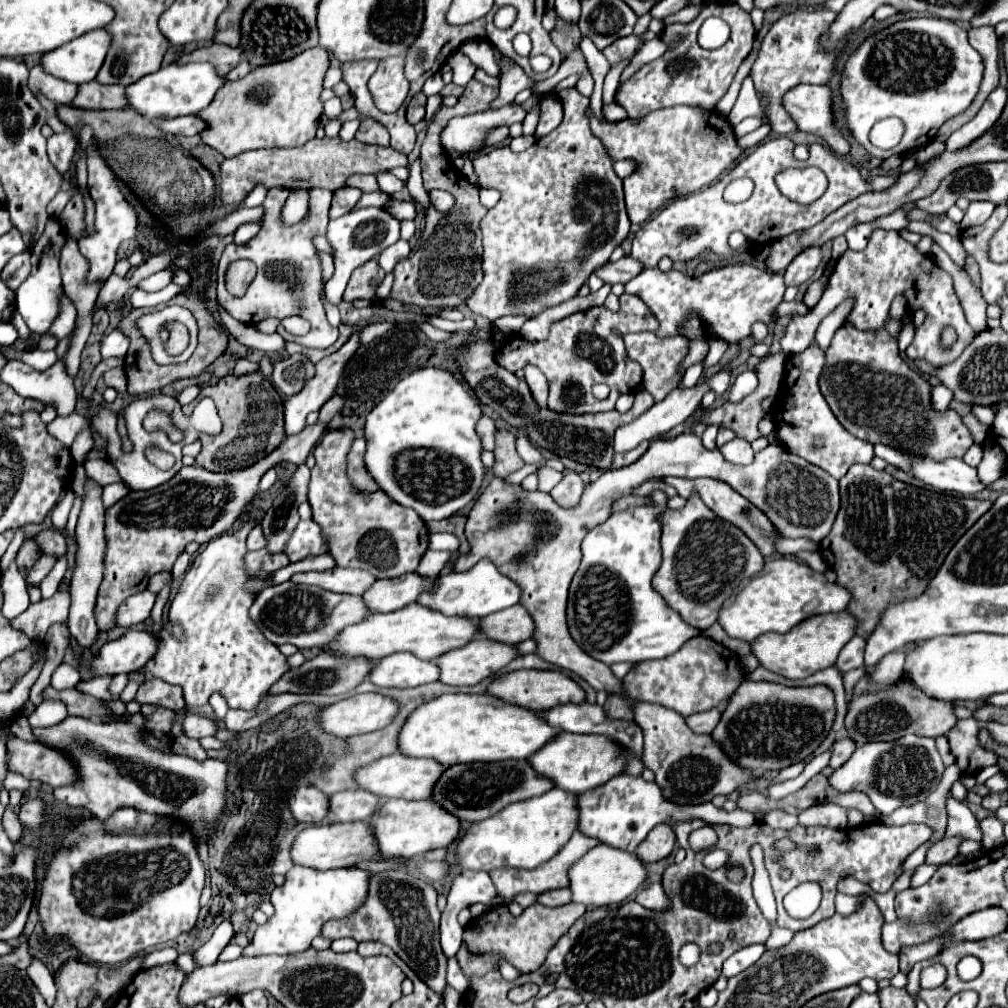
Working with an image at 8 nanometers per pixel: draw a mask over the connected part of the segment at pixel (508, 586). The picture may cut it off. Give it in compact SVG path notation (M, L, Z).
M480 560L468 572L452 572L452 574L440 576L438 586L432 592L424 592L418 598L418 602L444 612L446 616L460 614L460 616L470 616L470 618L484 618L492 612L498 612L498 610L518 604L520 602L520 586L516 582L508 580L506 576L502 576L490 560Z

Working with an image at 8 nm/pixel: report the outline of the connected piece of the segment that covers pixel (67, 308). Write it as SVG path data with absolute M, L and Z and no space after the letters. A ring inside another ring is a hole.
M62 292L60 297L60 313L56 316L56 320L50 326L50 332L58 338L64 338L72 332L74 328L74 320L76 320L76 308L72 304L72 300L66 296L66 292Z

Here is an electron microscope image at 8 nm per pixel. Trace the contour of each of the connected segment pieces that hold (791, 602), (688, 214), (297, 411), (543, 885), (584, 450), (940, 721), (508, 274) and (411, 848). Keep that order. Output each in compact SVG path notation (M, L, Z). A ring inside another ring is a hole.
M783 556L765 563L757 576L734 596L734 600L726 600L718 622L732 638L754 640L766 632L788 632L802 620L814 614L840 612L846 610L850 600L850 592L836 582L828 582L824 574L814 572L808 564L800 560L792 560Z
M776 136L776 138L766 140L764 144L754 148L748 156L744 156L738 162L738 166L734 166L730 172L726 172L716 184L672 202L668 208L664 208L660 214L656 214L652 220L648 220L636 232L630 256L634 260L640 260L644 264L644 268L656 268L664 256L668 256L672 262L688 262L688 260L698 258L704 252L714 252L722 258L732 258L738 254L746 254L746 250L750 252L758 246L780 240L792 232L812 228L818 222L822 222L830 212L834 212L842 204L854 200L856 196L866 194L866 192L884 192L890 188L890 184L894 184L898 180L896 174L882 174L882 176L874 176L874 178L866 180L866 178L862 178L860 170L850 160L838 156L836 152L824 148L818 142L808 146L810 158L806 162L794 160L792 150L794 150L794 142L788 136ZM808 166L816 166L826 174L828 190L826 190L826 196L822 196L820 200L806 206L806 204L788 200L778 190L776 176L784 168L808 168ZM736 178L750 178L754 182L754 192L746 202L730 204L722 198L722 194L724 194L724 188ZM734 230L740 230L748 238L746 248L732 250L728 246L728 236Z
M352 332L348 342L340 350L316 364L316 376L310 378L298 394L286 398L286 434L300 432L304 428L306 416L312 410L320 410L322 404L330 400L330 396L334 396L336 384L340 382L348 360L352 360L352 354L356 354L360 346L360 332Z
M574 832L570 842L552 858L548 860L548 864L540 864L534 870L524 870L524 868L496 868L492 870L490 878L498 890L498 894L510 904L514 900L514 896L522 894L522 892L534 892L534 894L542 894L548 890L558 890L558 888L568 888L568 868L572 868L572 864L576 860L580 860L580 856L584 856L590 848L598 846L600 840L592 840L590 836L580 836L580 832Z
M482 340L472 342L472 344L458 350L458 358L462 364L464 378L468 380L468 384L472 386L472 390L480 398L480 402L488 404L494 412L498 412L500 418L510 428L524 430L536 448L548 450L560 458L570 458L570 460L576 460L576 462L586 464L586 466L594 466L600 470L610 468L610 462L612 462L610 440L612 440L614 430L618 426L638 418L642 412L646 412L654 404L654 398L644 390L644 392L634 394L636 396L634 406L626 414L620 414L616 410L598 412L598 414L584 414L584 416L552 412L550 408L542 408L540 404L536 404L524 378L516 378L510 370L506 370L494 362L494 344L482 342Z
M902 678L902 682L894 684L892 688L854 696L850 702L844 726L848 730L848 736L856 744L866 744L872 740L878 740L878 742L898 740L900 736L906 736L906 734L936 738L952 730L956 720L958 718L954 714L952 702L942 702L942 700L924 696L920 688L916 688L912 682Z
M566 88L560 92L560 102L564 106L564 120L548 136L540 138L526 152L514 154L508 146L496 148L484 154L472 156L474 172L482 186L492 186L500 190L500 202L488 210L480 228L484 234L482 268L484 280L466 300L466 306L488 320L502 314L524 314L534 318L538 312L556 306L580 290L586 278L602 266L612 250L628 236L630 220L624 208L622 180L612 170L612 160L600 140L592 136L586 106L588 98L576 88Z
M386 800L386 804L370 818L370 822L382 854L390 858L412 858L434 848L448 848L460 832L460 820L456 820L456 816L450 812L444 812L440 804L432 804L432 800Z

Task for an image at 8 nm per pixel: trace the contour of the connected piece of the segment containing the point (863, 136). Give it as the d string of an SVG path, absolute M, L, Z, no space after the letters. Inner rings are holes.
M902 18L884 30L872 34L848 60L846 70L842 74L842 100L846 110L848 128L852 130L854 138L876 158L890 158L892 154L908 154L920 144L926 144L936 138L938 130L950 118L962 114L974 100L980 82L982 82L984 62L982 56L968 44L966 30L962 30L956 22L942 20L942 18ZM884 118L900 118L906 124L906 132L902 142L892 150L880 150L870 142L870 130L876 122Z

